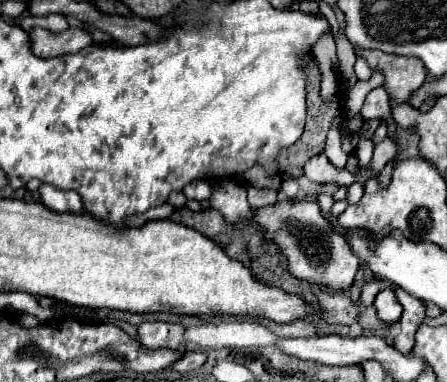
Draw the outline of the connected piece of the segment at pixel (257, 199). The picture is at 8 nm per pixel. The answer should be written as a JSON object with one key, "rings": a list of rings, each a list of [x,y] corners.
{"rings":[[[252,188],[248,190],[248,200],[252,202],[252,208],[264,208],[272,202],[268,200],[278,200],[278,190],[274,188]]]}

